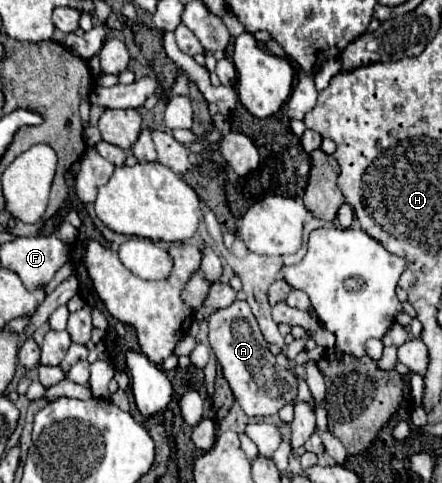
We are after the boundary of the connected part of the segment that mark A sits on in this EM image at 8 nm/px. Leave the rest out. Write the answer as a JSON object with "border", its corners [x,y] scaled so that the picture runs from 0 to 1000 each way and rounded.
{"border":[[[532,621],[514,638],[491,638],[477,654],[468,654],[468,671],[473,708],[495,754],[505,758],[505,778],[563,865],[622,861],[649,832],[667,828],[672,787],[654,766],[636,762],[609,729],[609,712],[600,708],[559,621]]]}

